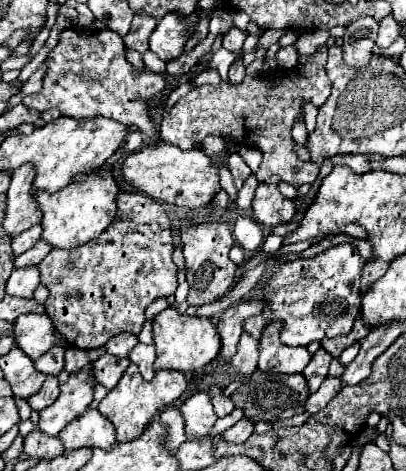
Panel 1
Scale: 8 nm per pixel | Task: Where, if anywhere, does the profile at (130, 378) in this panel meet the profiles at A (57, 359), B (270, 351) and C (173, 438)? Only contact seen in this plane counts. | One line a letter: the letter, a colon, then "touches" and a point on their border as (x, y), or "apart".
A: apart
B: apart
C: touches (162, 409)

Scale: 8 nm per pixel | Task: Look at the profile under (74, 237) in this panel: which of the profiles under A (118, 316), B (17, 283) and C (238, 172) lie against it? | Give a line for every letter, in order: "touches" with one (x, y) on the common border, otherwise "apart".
A: touches (98, 235)
B: apart
C: apart

